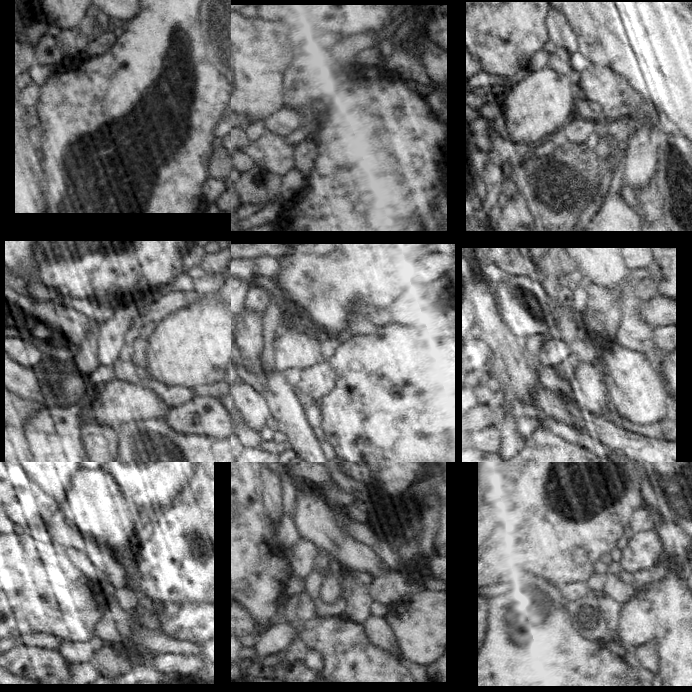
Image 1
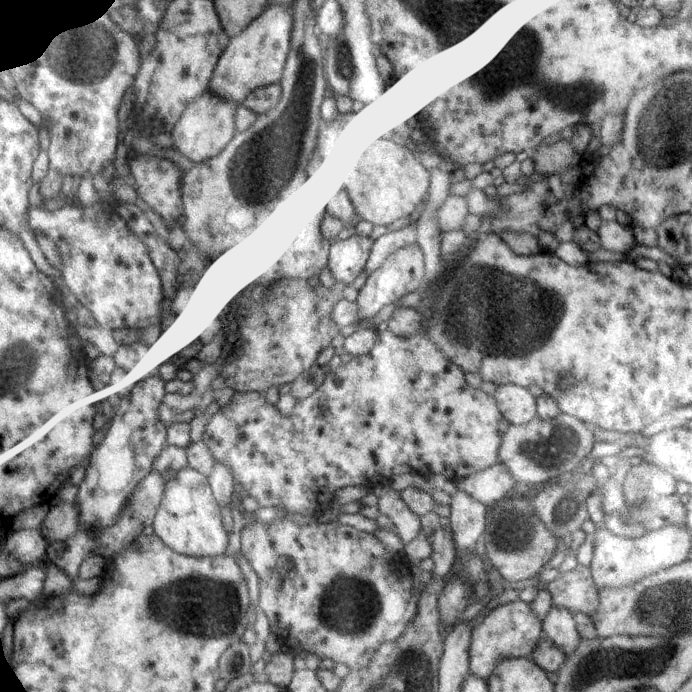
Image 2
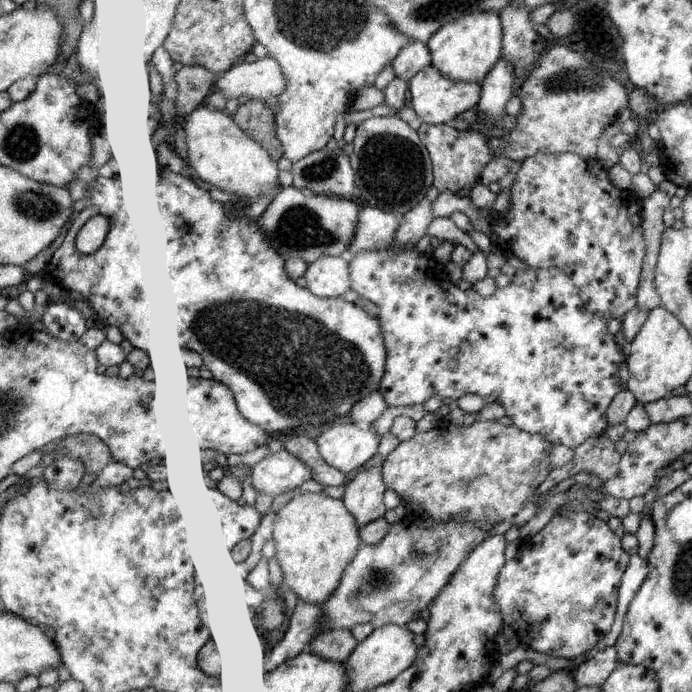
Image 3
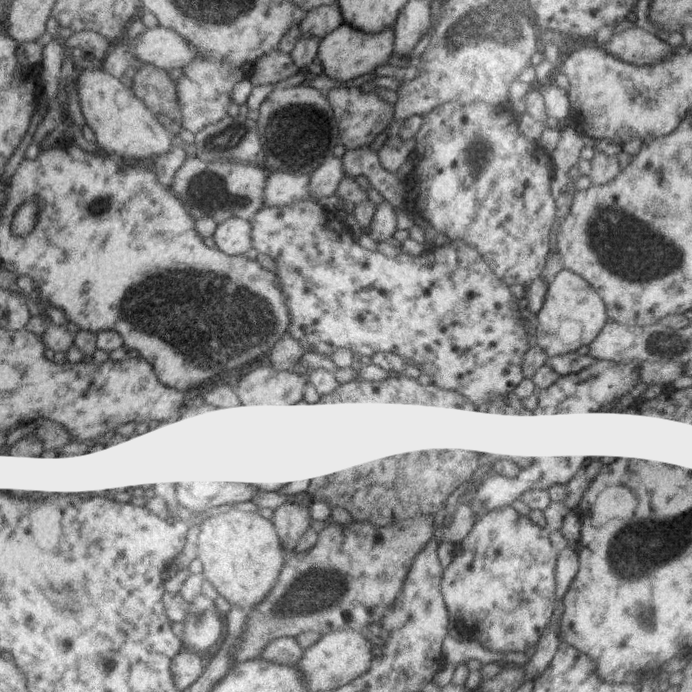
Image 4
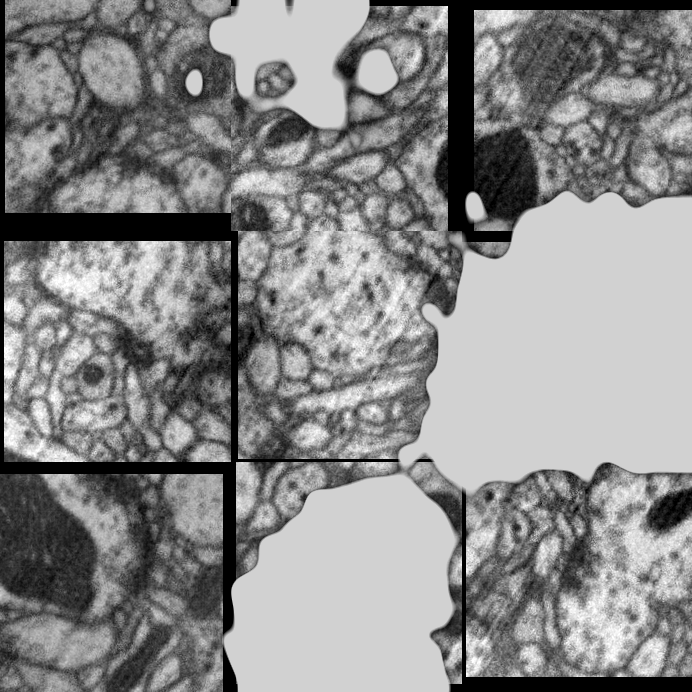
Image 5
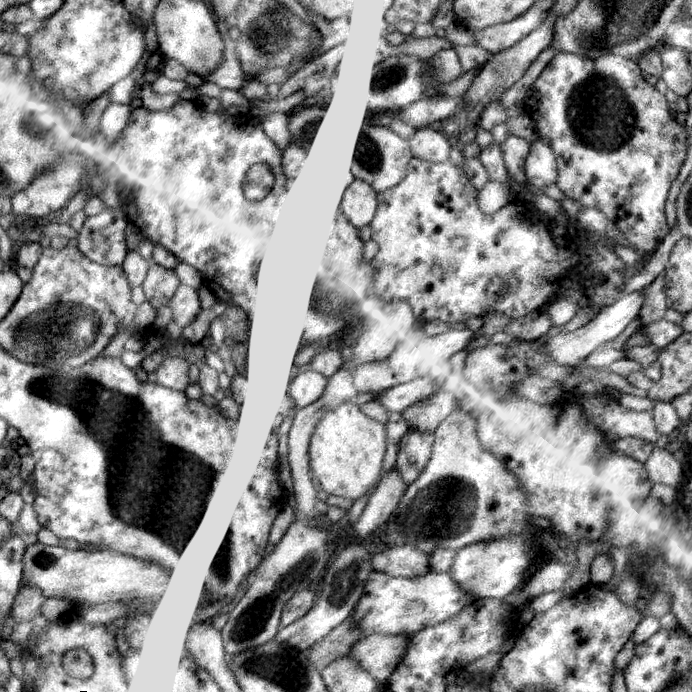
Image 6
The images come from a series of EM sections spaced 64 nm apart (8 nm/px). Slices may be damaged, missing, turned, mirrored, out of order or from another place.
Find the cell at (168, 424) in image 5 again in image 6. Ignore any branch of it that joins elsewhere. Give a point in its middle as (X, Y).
(305, 388)

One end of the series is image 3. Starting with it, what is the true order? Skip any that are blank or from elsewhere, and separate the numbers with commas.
3, 4, 2, 6, 1, 5

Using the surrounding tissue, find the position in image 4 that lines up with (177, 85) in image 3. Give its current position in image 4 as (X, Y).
(69, 51)

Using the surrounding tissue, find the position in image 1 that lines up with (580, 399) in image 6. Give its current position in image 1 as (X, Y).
(273, 554)

